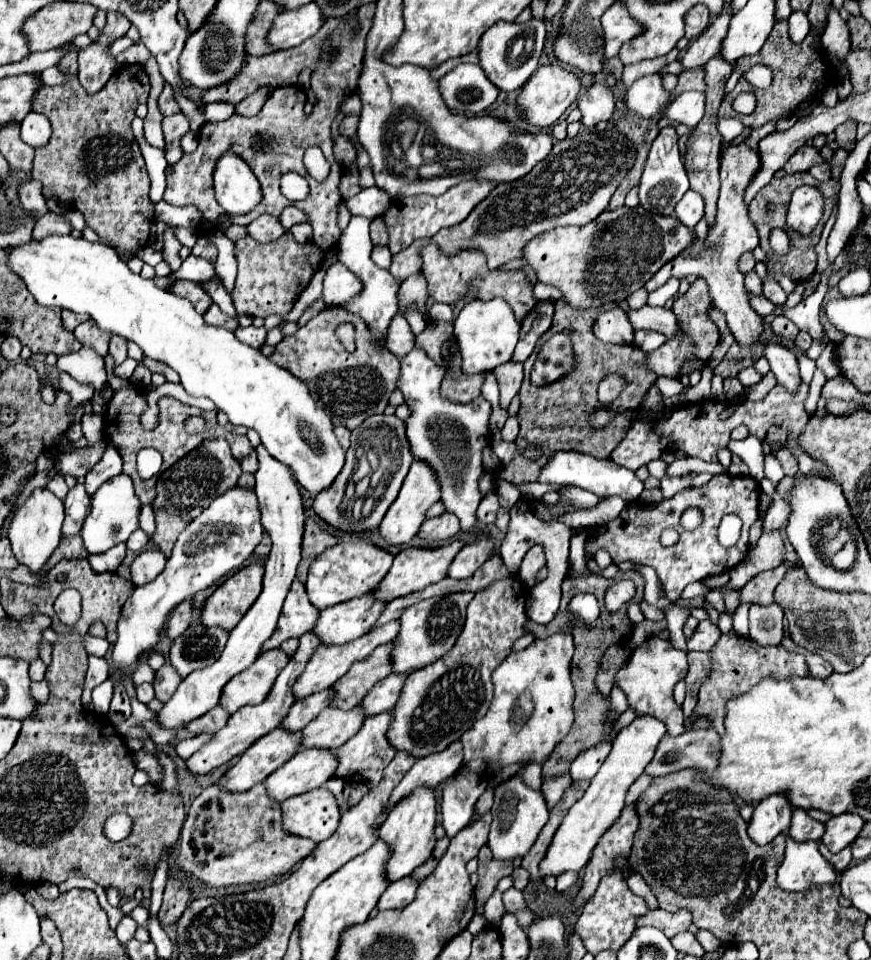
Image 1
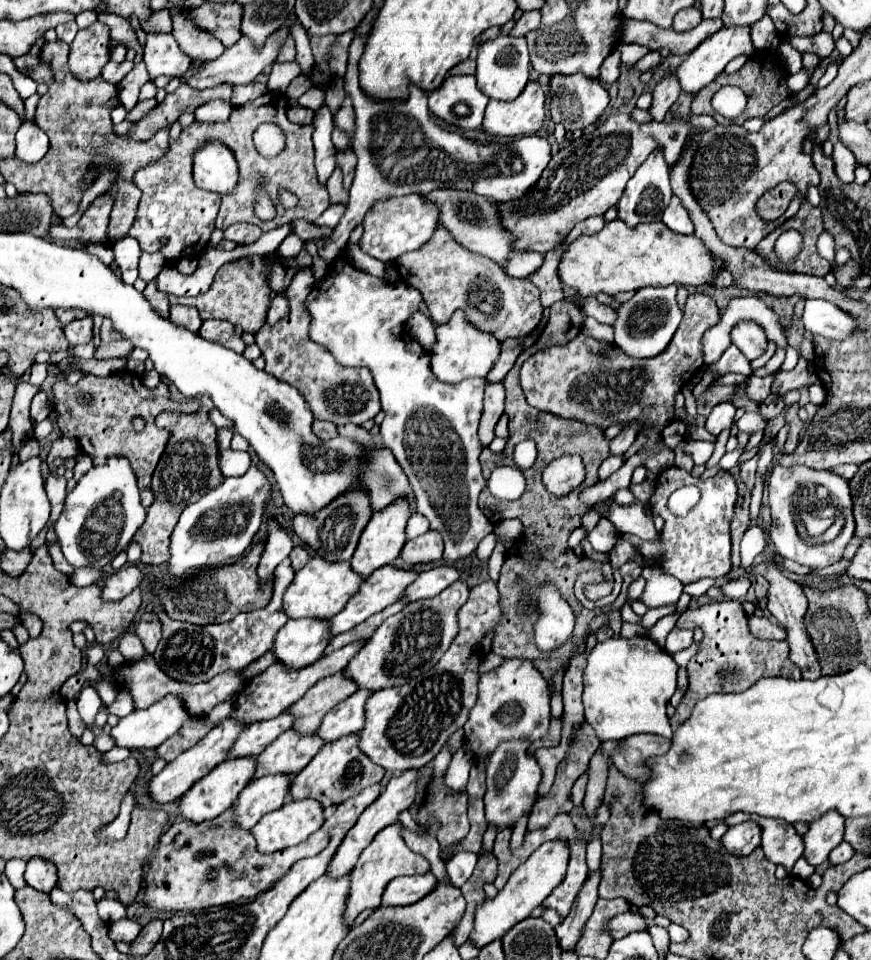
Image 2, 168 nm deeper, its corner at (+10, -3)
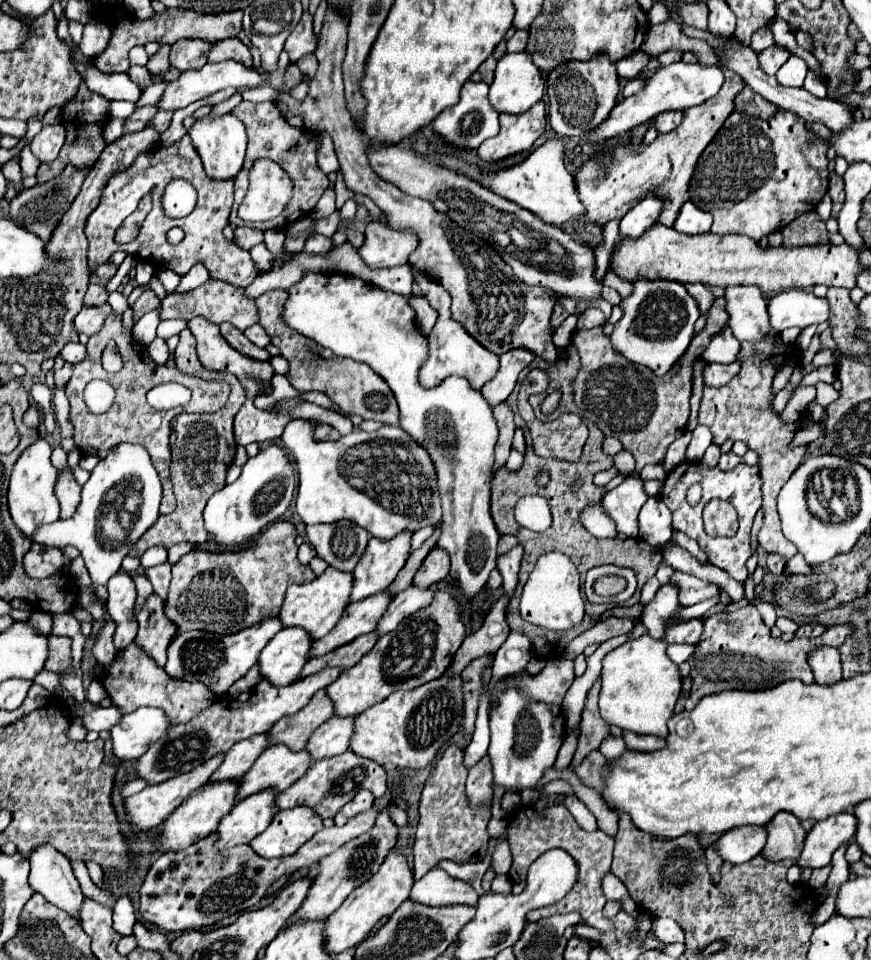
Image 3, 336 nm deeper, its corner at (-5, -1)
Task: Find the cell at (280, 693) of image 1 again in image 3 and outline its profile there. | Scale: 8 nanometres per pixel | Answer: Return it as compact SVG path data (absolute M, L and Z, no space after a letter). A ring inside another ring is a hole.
M223 754L213 756L207 764L201 764L199 768L195 768L195 772L187 772L187 774L183 774L183 776L175 776L175 778L163 782L163 784L147 786L147 788L141 790L139 794L135 794L135 796L131 796L131 798L125 798L125 800L123 800L125 814L127 814L125 820L135 826L135 832L137 832L137 834L149 832L151 828L159 826L159 824L187 798L187 794L191 794L193 790L197 790L197 788L201 788L203 784L207 784L209 776L215 772L215 768L217 768L221 762L223 762Z

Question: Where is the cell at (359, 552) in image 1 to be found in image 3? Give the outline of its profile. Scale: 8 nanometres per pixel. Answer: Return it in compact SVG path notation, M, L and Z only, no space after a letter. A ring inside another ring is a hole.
M329 566L313 582L289 586L285 600L283 600L283 606L279 610L279 620L281 620L283 628L299 626L307 632L307 636L311 640L325 636L337 624L339 616L343 614L343 608L347 608L347 600L351 594L351 580L353 580L353 576L349 572L339 572Z

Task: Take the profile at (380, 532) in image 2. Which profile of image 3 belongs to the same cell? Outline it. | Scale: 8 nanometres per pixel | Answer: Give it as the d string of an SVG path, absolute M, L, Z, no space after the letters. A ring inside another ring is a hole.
M401 532L387 544L371 538L357 568L353 570L353 592L349 602L359 602L377 592L383 592L405 566L411 552L409 542L411 532Z

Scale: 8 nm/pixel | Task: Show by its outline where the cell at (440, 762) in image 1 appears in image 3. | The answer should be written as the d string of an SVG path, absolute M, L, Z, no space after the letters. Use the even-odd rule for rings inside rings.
M383 810L379 814L379 820L377 820L375 828L367 836L357 836L357 838L345 842L339 850L323 856L317 862L317 874L311 878L311 886L307 890L303 906L287 920L285 928L295 924L297 920L323 920L329 914L333 914L355 888L365 884L379 870L379 866L383 864L385 856L395 846L397 832L399 832L399 828L391 822L387 810Z

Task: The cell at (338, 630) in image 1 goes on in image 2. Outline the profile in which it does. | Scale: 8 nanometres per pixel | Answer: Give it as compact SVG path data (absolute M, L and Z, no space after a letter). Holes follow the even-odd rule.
M288 620L280 634L276 634L272 652L282 664L290 668L304 668L324 656L330 640L330 620Z

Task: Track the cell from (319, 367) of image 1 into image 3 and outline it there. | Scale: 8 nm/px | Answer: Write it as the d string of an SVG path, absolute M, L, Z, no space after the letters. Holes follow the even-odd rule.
M269 290L261 294L255 304L259 312L259 324L265 328L265 332L271 336L271 342L281 350L281 356L287 358L291 370L289 370L289 382L299 392L311 392L319 390L327 394L345 414L357 414L365 420L377 420L383 424L397 424L399 422L399 408L395 402L395 396L387 382L375 374L367 364L355 362L351 358L339 358L325 348L319 348L313 340L307 340L305 336L299 336L283 324L283 300L287 300L285 290Z

